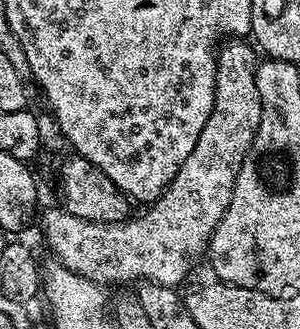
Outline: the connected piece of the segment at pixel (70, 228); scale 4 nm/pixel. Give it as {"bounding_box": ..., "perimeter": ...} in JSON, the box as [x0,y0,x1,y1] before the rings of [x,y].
{"bounding_box":[38,40,261,288],"perimeter":[[[247,40],[228,41],[216,53],[213,112],[197,136],[197,148],[189,152],[189,160],[181,164],[177,176],[140,218],[97,224],[73,216],[59,204],[38,215],[39,230],[58,262],[104,288],[123,288],[126,282],[182,287],[195,258],[204,257],[207,243],[229,208],[239,169],[259,131],[261,96],[255,83],[255,54],[256,47]]]}

